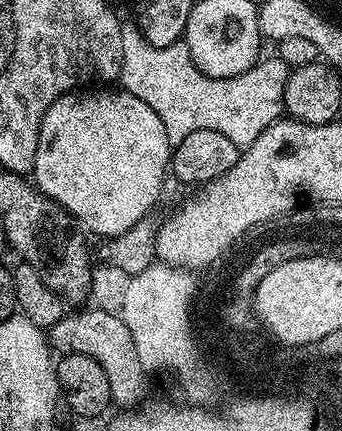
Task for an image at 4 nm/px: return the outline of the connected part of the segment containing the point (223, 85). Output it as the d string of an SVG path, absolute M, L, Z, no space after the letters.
M125 21L121 25L123 37L123 61L121 62L120 86L130 91L139 101L151 105L159 121L163 121L163 129L167 129L167 137L170 144L176 145L187 137L187 133L195 133L199 129L215 129L215 133L223 133L223 137L231 137L239 148L247 148L252 145L265 129L282 118L285 106L285 86L289 80L291 68L282 59L276 57L262 58L243 75L236 75L230 79L216 79L207 77L195 65L195 61L189 56L189 50L184 41L178 41L166 47L151 45L141 31L132 22Z

